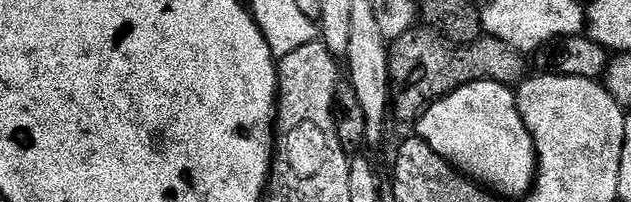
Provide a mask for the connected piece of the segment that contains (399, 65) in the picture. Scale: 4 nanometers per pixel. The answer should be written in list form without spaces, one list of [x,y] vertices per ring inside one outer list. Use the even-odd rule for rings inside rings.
[[[418,32],[400,35],[400,39],[389,46],[392,113],[402,121],[417,122],[429,102],[447,97],[461,85],[473,81],[499,81],[501,85],[514,87],[527,76],[527,58],[500,39],[484,35],[476,43],[455,47],[437,35]]]

